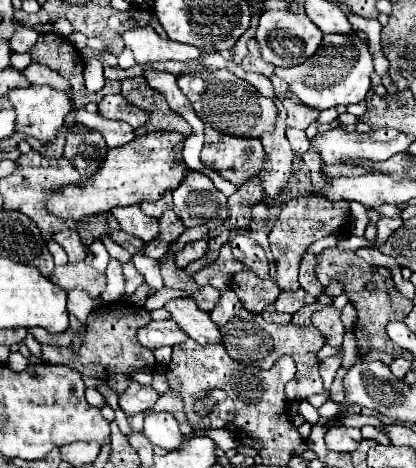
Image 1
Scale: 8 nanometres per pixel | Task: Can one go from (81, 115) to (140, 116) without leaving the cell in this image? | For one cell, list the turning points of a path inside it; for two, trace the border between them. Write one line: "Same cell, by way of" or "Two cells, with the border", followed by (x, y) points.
Two cells, with the border (98, 112), (100, 115), (102, 115), (102, 117), (105, 117), (106, 119), (125, 121), (126, 123), (129, 123), (135, 130)

